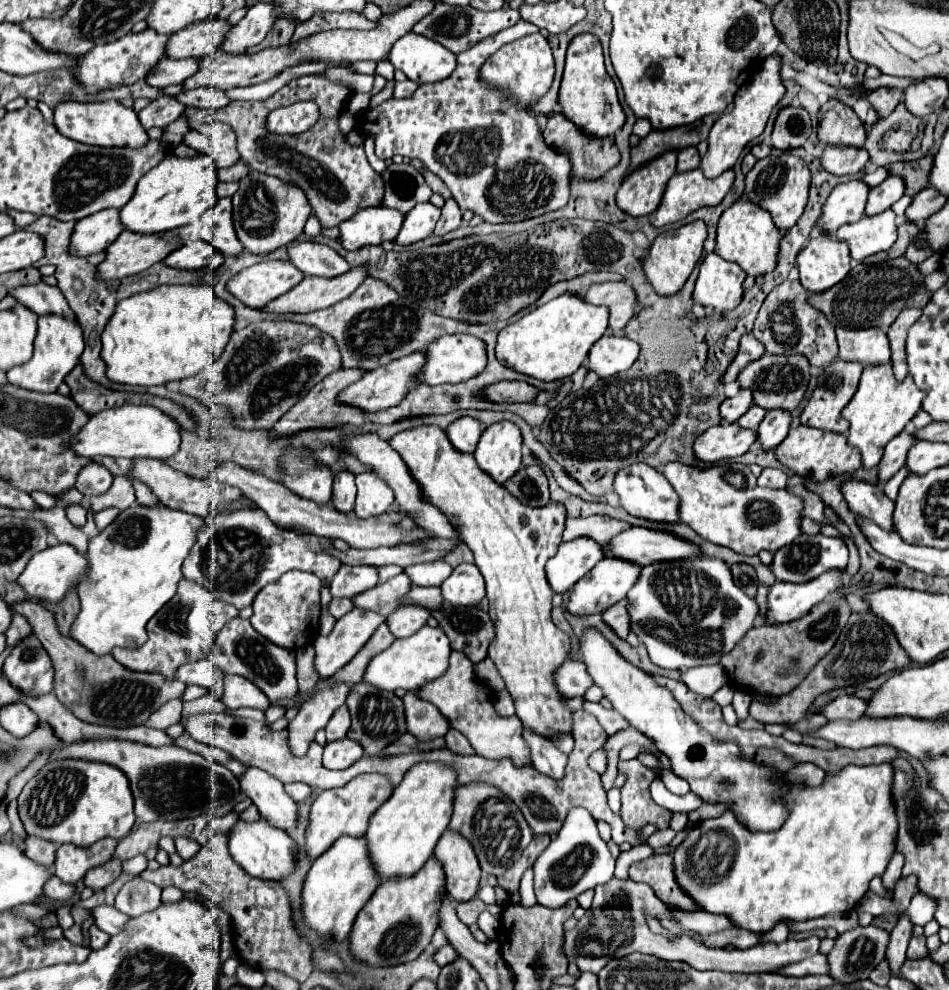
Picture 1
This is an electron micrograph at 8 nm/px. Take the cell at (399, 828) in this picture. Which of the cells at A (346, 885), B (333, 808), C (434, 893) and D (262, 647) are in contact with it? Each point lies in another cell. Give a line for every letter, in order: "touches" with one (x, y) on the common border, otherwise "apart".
A: touches (370, 859)
B: touches (376, 810)
C: touches (411, 875)
D: apart

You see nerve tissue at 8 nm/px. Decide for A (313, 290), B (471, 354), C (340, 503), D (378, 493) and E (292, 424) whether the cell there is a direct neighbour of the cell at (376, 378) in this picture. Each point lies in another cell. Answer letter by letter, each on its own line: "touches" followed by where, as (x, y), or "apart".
A: apart
B: touches (421, 367)
C: apart
D: apart
E: touches (348, 404)

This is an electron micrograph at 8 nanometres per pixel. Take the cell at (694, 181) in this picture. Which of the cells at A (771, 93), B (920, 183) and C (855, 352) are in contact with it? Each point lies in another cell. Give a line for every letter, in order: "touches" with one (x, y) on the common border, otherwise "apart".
A: touches (716, 176)
B: apart
C: apart

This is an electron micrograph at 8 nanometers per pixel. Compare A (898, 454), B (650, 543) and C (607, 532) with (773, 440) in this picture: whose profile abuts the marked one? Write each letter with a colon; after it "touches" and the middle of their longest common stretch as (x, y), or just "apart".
A: apart
B: apart
C: apart

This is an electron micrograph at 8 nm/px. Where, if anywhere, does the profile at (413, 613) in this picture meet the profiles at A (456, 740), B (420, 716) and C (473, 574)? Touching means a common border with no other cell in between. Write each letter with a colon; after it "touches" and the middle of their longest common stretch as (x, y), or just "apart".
A: apart
B: apart
C: apart

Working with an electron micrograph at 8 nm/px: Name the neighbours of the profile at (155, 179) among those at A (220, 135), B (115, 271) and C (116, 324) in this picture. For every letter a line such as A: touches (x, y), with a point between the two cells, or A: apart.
A: touches (214, 160)
B: touches (154, 232)
C: apart

